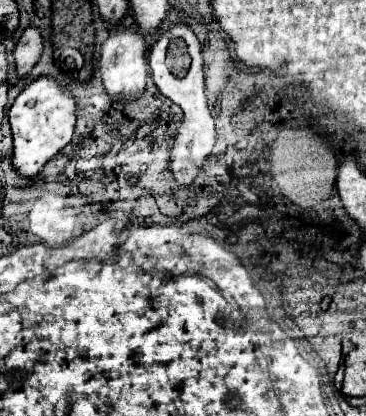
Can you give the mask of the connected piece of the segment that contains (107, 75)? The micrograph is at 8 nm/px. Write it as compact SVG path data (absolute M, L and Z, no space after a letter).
M131 29L111 33L109 39L103 43L103 49L101 49L99 71L101 71L101 77L103 77L105 93L111 99L117 99L117 101L123 101L123 103L139 99L145 91L145 79L147 79L145 39Z

